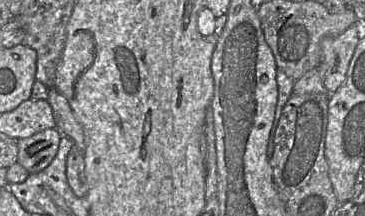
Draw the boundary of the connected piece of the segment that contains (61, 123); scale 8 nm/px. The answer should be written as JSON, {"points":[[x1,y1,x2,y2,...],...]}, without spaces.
{"points":[[49,88,48,99,54,119,55,128,62,134,68,136,74,142,74,146,82,151,85,150,85,135,82,126,77,121,67,99,56,89]]}

